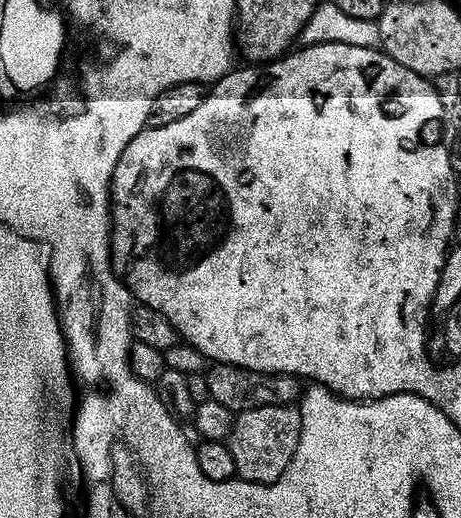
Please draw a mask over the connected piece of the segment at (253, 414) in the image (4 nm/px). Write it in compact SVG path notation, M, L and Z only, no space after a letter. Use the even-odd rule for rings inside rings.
M266 406L266 410L241 412L236 417L232 436L226 441L234 454L236 475L251 484L273 484L286 474L298 442L302 438L302 414L296 406Z

